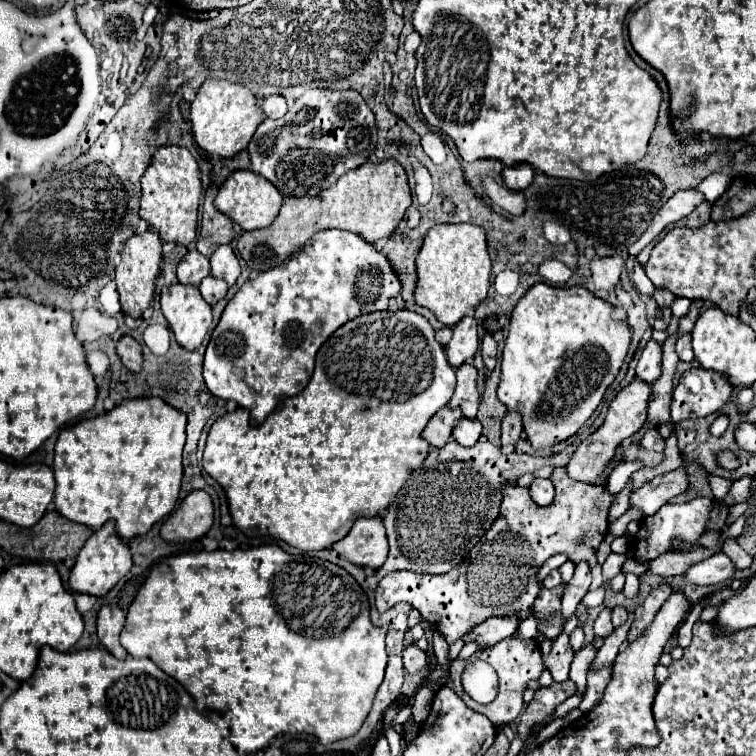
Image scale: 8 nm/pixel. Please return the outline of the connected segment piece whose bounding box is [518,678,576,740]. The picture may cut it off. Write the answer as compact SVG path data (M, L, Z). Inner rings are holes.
M568 678L566 682L558 684L558 682L552 682L552 686L544 686L540 690L534 692L534 698L530 700L530 704L526 706L522 718L520 718L520 724L518 724L518 736L522 740L528 740L530 738L530 730L546 720L548 716L554 714L556 706L562 704L568 696L572 696L576 692L576 684Z

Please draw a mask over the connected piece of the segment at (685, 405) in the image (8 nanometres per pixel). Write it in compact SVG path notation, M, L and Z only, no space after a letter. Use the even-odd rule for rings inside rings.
M704 368L686 370L674 390L672 420L680 422L690 418L702 418L720 410L730 398L732 386L718 374Z

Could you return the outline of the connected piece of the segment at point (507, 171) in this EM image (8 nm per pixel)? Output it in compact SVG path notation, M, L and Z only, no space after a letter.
M522 162L516 166L506 166L502 170L502 178L510 190L524 190L534 178L534 170L530 168L530 164Z

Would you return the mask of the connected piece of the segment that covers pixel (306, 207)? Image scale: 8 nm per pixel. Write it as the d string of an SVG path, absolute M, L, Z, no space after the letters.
M382 160L378 164L366 162L362 168L354 168L346 172L340 180L336 180L326 192L318 196L288 196L280 208L276 220L260 228L262 234L242 234L238 238L238 252L246 260L252 270L268 270L282 264L292 250L300 248L306 240L310 240L316 232L328 228L350 230L362 234L370 244L380 238L390 236L398 222L404 218L404 212L412 204L408 178L404 168L396 160Z

